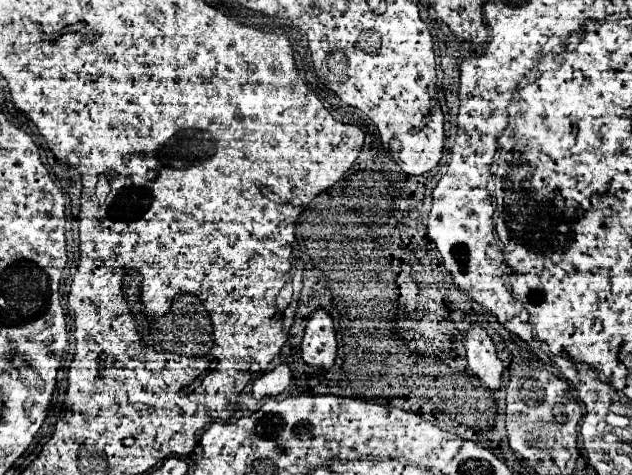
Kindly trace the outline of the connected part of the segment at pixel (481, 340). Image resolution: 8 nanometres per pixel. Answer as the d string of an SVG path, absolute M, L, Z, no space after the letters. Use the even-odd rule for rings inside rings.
M478 322L470 324L470 330L466 330L464 348L466 348L470 370L488 388L500 388L504 366L496 354L492 338L488 336L488 332Z

